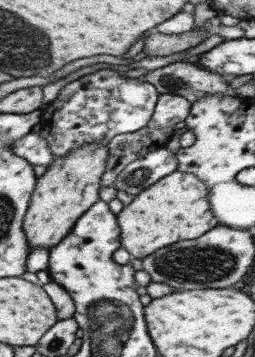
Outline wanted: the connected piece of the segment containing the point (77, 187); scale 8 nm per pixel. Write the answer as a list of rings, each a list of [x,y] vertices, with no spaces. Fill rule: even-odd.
[[[82,144],[74,150],[70,150],[66,156],[56,156],[50,166],[46,166],[42,176],[35,180],[32,194],[28,203],[28,208],[22,219],[22,232],[26,236],[26,244],[29,248],[46,248],[49,250],[56,246],[72,228],[76,219],[80,217],[92,203],[98,201],[98,189],[100,188],[100,175],[106,166],[108,159],[107,144]]]

